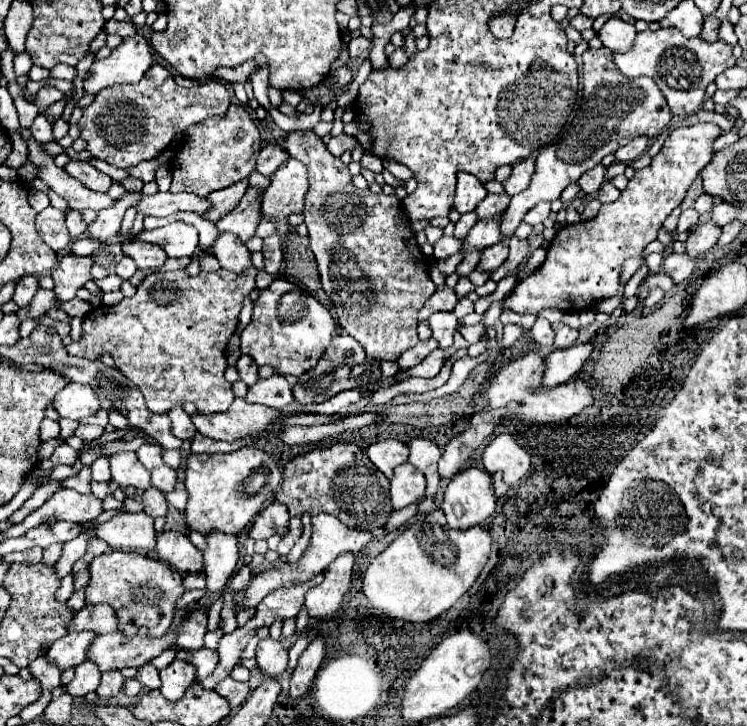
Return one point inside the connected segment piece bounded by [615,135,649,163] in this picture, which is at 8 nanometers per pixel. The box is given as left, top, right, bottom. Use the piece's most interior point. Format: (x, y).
(636, 147)

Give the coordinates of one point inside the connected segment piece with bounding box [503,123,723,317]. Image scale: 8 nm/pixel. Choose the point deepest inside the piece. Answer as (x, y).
(583, 266)

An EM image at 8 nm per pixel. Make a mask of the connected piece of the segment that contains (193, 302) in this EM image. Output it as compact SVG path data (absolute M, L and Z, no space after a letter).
M227 269L199 273L189 277L185 271L169 271L169 273L151 273L139 283L137 293L133 297L125 297L117 305L101 305L93 309L83 319L83 337L79 343L73 343L71 355L81 355L87 359L97 359L99 353L109 353L117 369L133 381L153 413L165 413L183 401L191 401L197 405L199 413L213 415L227 411L231 401L235 399L231 393L231 383L225 381L223 371L227 369L225 349L229 337L235 333L239 323L239 311L243 309L245 297L255 289L257 269L247 271L247 275L235 275Z

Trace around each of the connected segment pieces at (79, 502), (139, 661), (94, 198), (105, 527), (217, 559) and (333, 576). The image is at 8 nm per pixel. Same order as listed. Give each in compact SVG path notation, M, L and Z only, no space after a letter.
M59 489L37 511L33 511L23 523L13 525L9 529L9 537L11 535L25 535L31 527L47 523L51 517L57 521L83 523L83 521L95 519L99 513L101 513L101 501L93 493L81 495L73 489Z
M169 629L163 637L139 637L135 635L129 643L123 643L123 633L115 631L109 635L95 637L95 643L89 647L87 659L99 665L101 671L107 669L125 669L125 667L141 667L153 657L161 655L169 649L179 635L179 629Z
M35 139L29 141L29 161L33 161L39 167L39 177L59 195L63 197L71 209L93 209L93 211L101 211L105 207L115 205L115 201L107 195L107 193L97 193L91 191L87 187L83 187L83 183L79 183L77 179L69 177L65 173L65 169L59 169L53 163L53 157L49 157Z
M121 513L107 523L99 525L95 533L111 547L119 551L149 553L155 549L157 533L153 519L147 513Z
M207 535L205 549L205 573L207 573L207 589L211 593L223 593L231 577L235 575L235 567L239 561L237 537L235 535Z
M353 553L339 555L325 571L325 579L321 585L311 587L305 593L305 607L309 617L319 621L331 621L335 619L345 593L351 587L351 575L353 575Z

